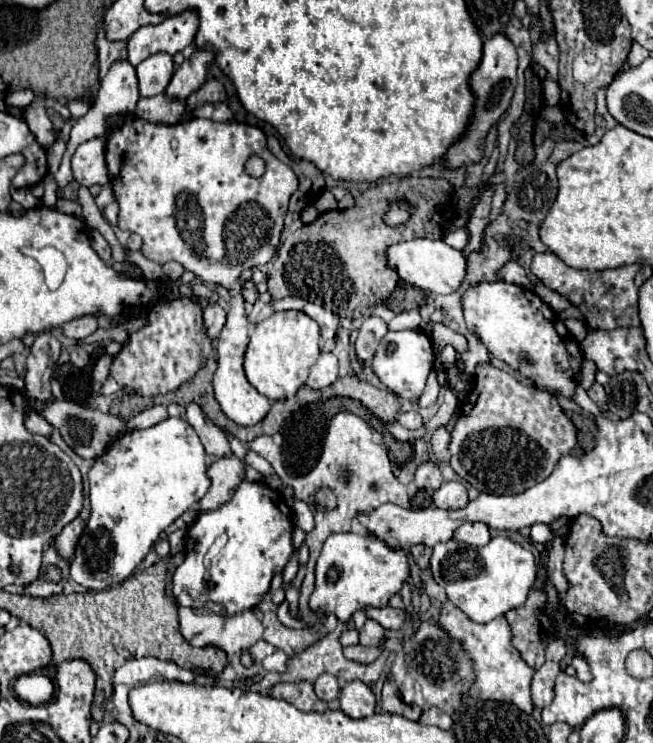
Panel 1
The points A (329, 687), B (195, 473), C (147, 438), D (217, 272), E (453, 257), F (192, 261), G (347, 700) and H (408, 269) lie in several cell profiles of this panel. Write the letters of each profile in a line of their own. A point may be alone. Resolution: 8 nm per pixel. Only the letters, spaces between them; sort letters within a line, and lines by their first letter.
A
B C
D F
E H
G

